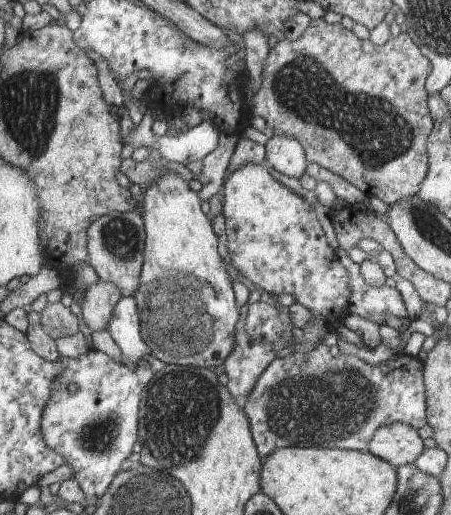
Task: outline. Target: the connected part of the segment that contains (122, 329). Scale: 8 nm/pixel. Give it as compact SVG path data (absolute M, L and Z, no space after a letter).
M123 296L113 311L113 319L109 321L112 339L122 352L124 361L130 365L141 362L154 364L151 349L145 345L141 337L141 311L134 296Z

